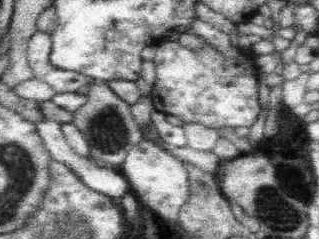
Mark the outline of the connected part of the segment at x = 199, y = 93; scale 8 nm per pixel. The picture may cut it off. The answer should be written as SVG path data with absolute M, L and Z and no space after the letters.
M196 18L190 32L198 37L199 50L190 50L176 41L155 46L156 79L149 94L153 108L175 115L182 123L199 123L210 129L251 127L261 112L254 51L232 46L229 35Z

